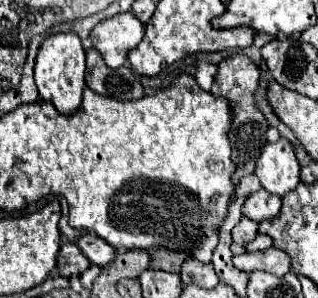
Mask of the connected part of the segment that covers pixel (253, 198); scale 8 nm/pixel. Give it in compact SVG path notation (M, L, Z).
M265 189L251 193L243 205L243 215L251 221L257 221L257 223L277 217L279 211L281 211L281 197L269 193Z

